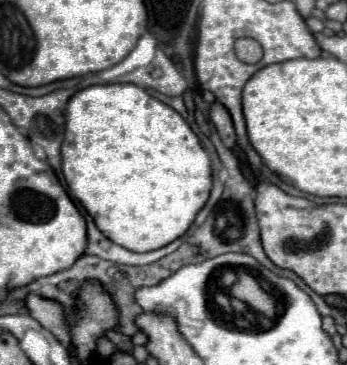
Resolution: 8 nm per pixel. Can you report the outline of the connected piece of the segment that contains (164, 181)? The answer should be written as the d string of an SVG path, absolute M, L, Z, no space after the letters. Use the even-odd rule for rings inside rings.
M96 84L76 92L66 106L62 172L70 194L94 218L98 230L132 252L158 250L180 238L206 204L212 188L210 158L186 120L136 84Z

